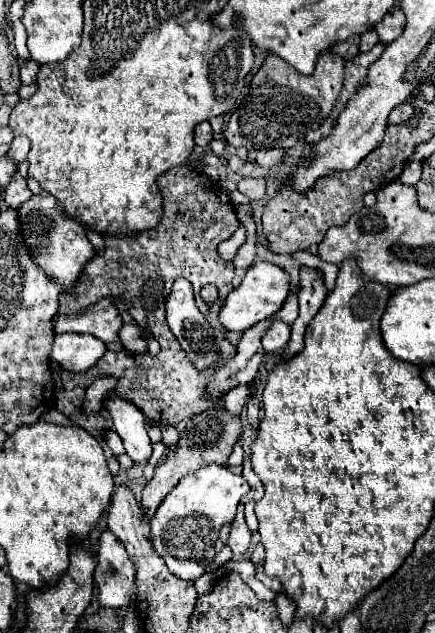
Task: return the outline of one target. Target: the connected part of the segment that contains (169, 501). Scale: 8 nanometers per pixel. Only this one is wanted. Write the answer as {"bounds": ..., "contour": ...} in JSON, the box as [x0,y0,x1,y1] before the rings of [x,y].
{"bounds":[150,463,250,581],"contour":[[[212,463],[188,477],[182,477],[172,493],[164,497],[150,521],[150,539],[156,553],[166,561],[168,569],[172,569],[176,577],[196,581],[204,575],[206,565],[214,559],[214,543],[218,541],[220,527],[234,519],[236,507],[248,491],[250,485],[242,475],[234,475],[224,465]]]}

